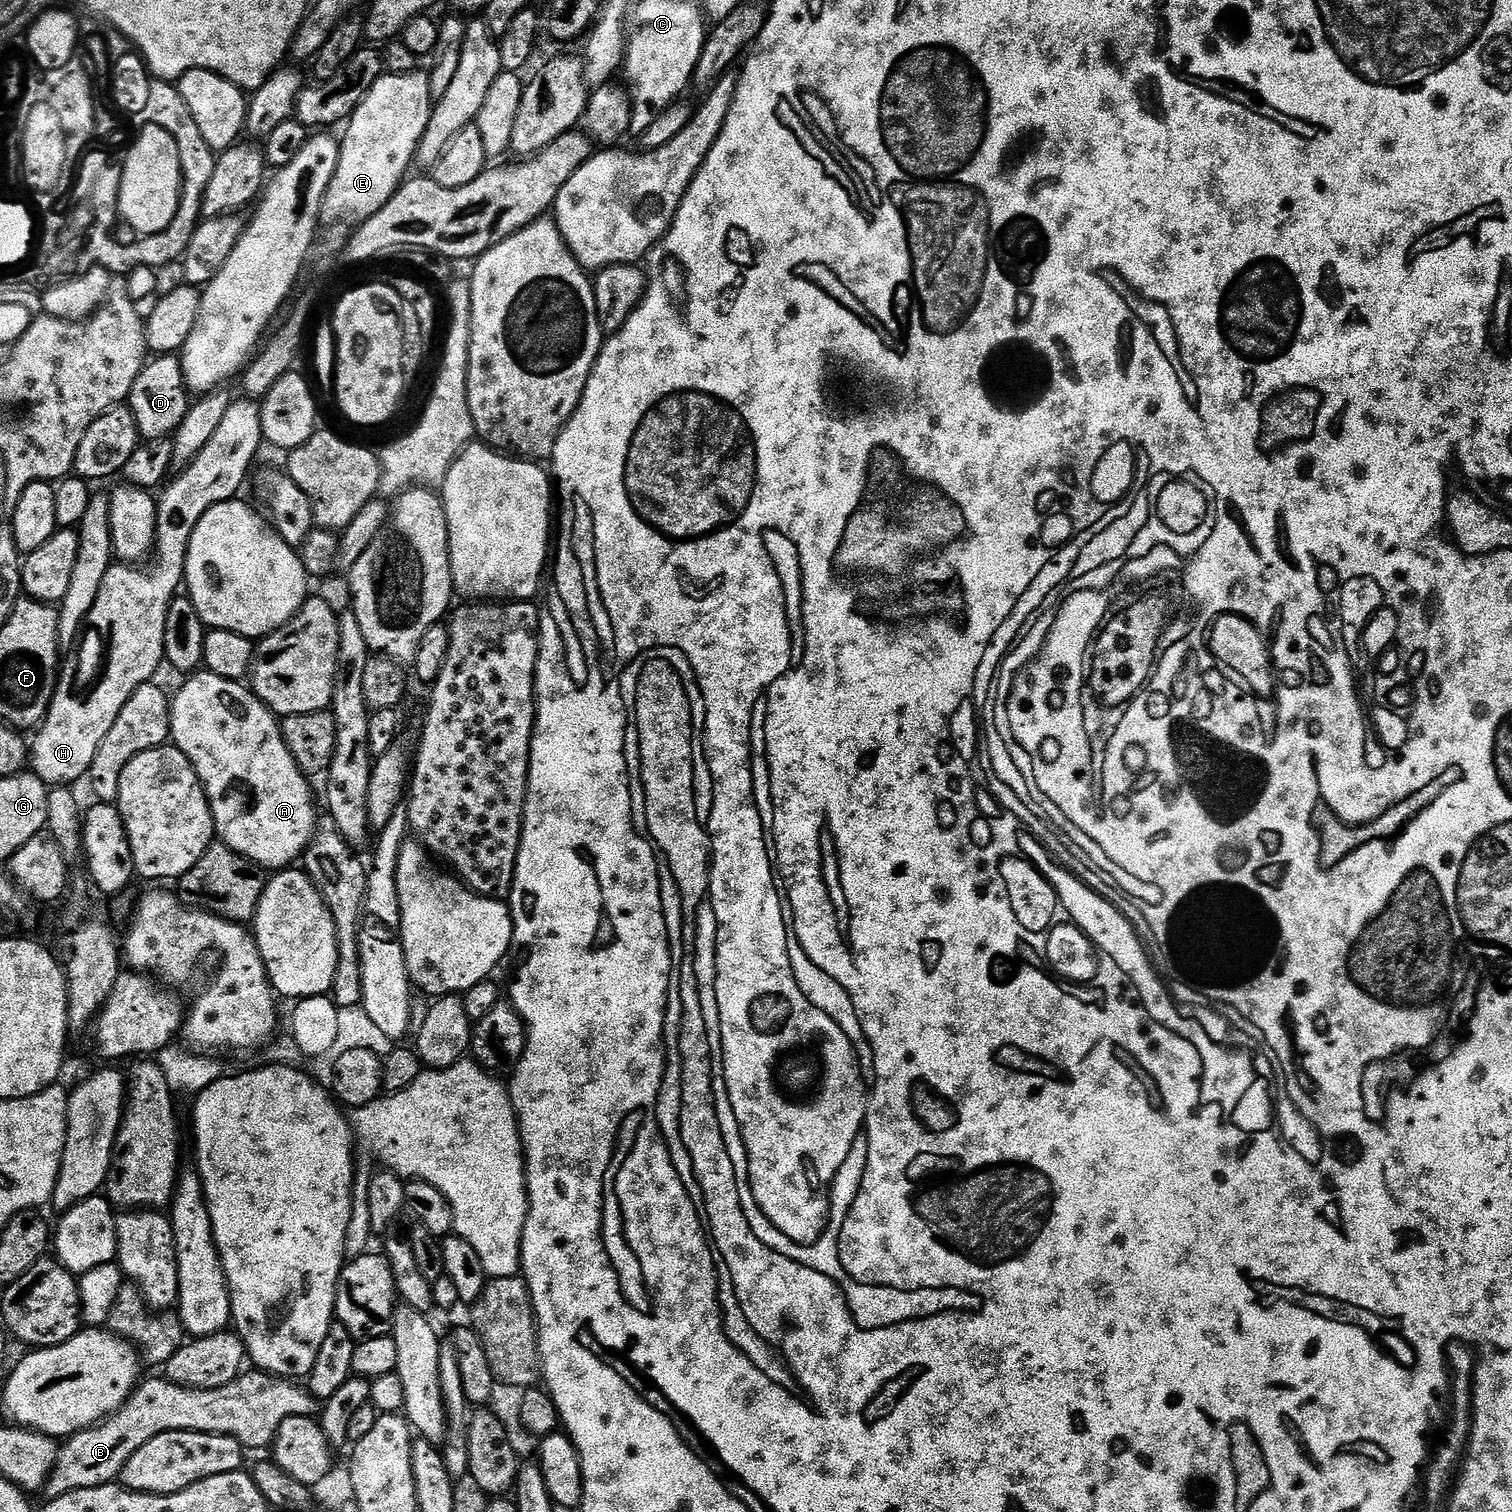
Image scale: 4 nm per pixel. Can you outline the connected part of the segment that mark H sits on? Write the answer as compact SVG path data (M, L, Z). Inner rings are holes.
M56 688L48 714L35 729L36 737L30 740L30 768L36 777L49 786L72 786L75 780L83 776L85 779L91 773L98 746L102 746L106 734L110 734L110 726L118 718L116 704L126 706L125 700L120 700L120 688L100 688L92 696L92 704L68 700L68 688ZM68 708L72 708L72 716L68 716Z

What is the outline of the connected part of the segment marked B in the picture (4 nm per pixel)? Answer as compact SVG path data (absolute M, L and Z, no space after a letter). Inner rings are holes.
M259 1370L245 1371L237 1376L234 1382L230 1382L221 1388L182 1388L179 1384L172 1383L167 1378L161 1380L145 1379L137 1387L136 1391L129 1396L127 1402L117 1410L113 1416L101 1420L92 1428L84 1428L80 1432L67 1437L60 1444L60 1453L56 1459L56 1465L44 1485L43 1495L48 1500L56 1500L62 1494L70 1494L74 1490L93 1488L99 1484L111 1484L120 1475L120 1471L126 1466L126 1462L150 1438L167 1432L213 1432L219 1436L233 1436L245 1449L252 1448L267 1449L272 1440L278 1434L278 1426L286 1422L286 1418L295 1416L315 1417L318 1412L318 1401L307 1387L298 1385L291 1379L283 1376L274 1376Z

